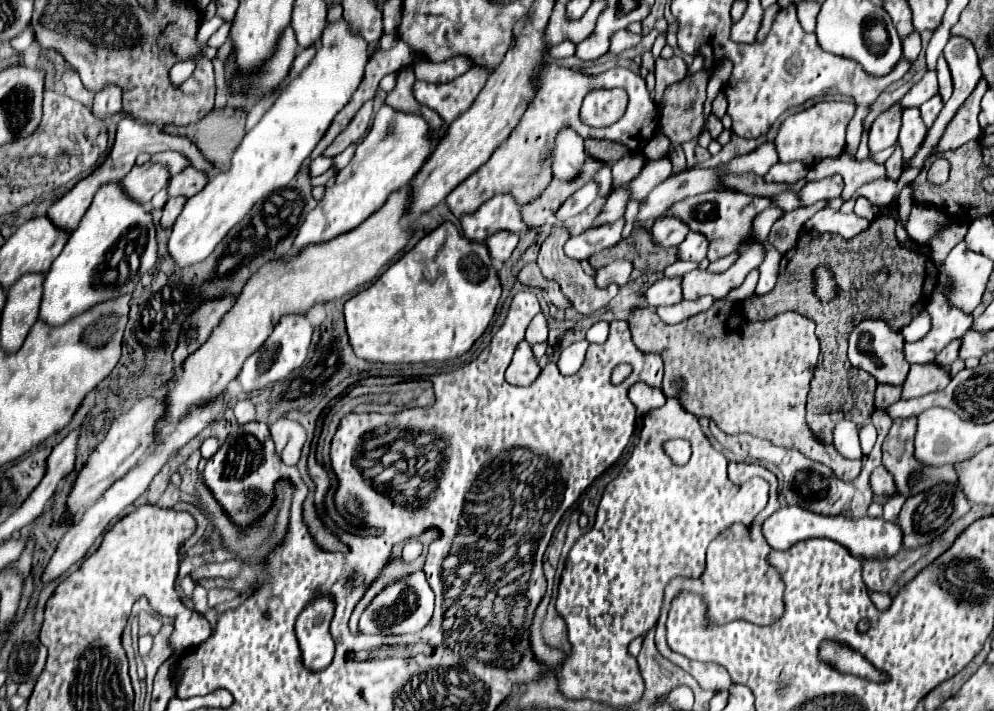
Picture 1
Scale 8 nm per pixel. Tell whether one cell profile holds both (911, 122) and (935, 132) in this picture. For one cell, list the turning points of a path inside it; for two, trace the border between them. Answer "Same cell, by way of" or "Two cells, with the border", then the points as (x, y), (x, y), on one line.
Two cells, with the border (907, 166), (908, 163), (917, 155), (919, 149), (923, 147), (924, 140), (927, 139), (927, 133), (929, 129)

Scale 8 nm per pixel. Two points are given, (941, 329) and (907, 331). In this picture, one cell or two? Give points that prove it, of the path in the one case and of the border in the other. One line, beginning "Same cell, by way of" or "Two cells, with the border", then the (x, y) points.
Two cells, with the border (905, 343), (919, 342), (928, 335), (928, 332), (931, 332), (931, 316), (928, 314), (928, 311), (925, 311)

